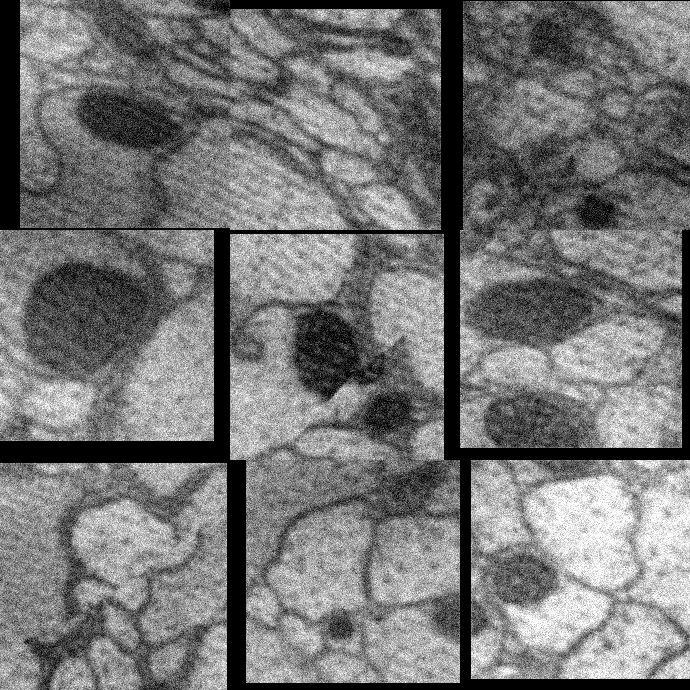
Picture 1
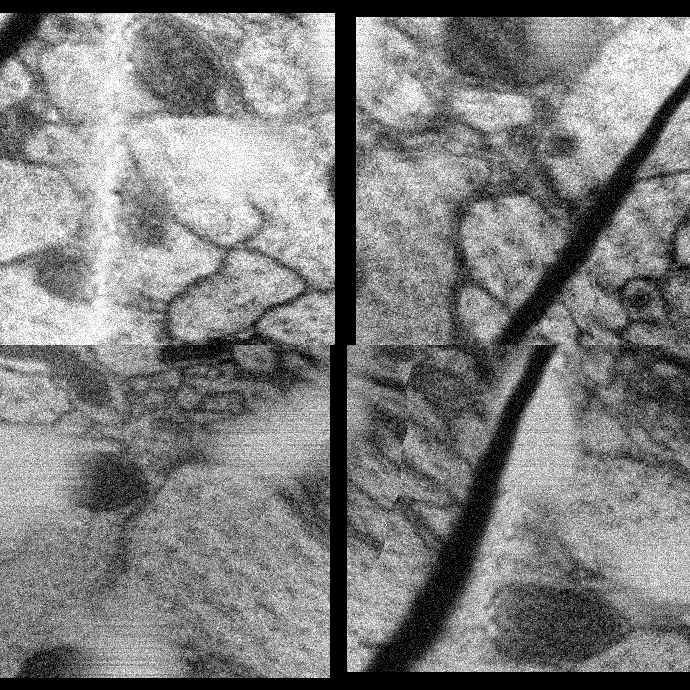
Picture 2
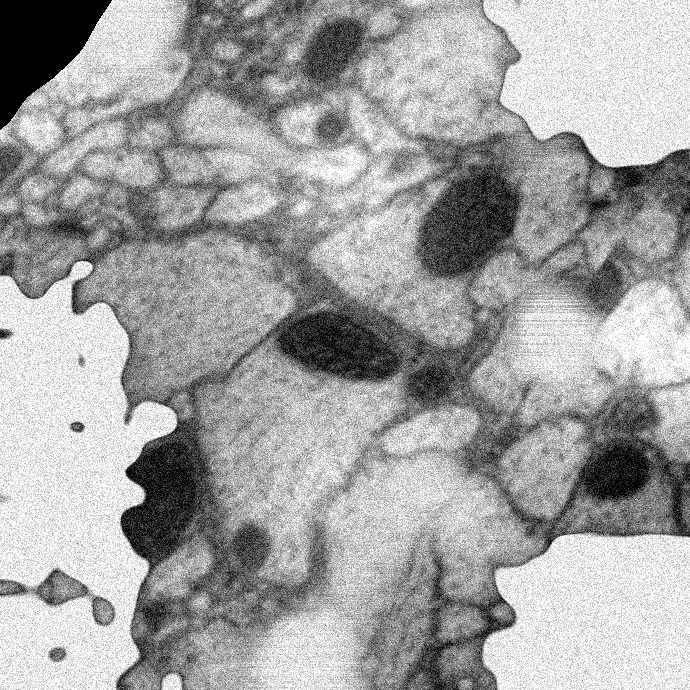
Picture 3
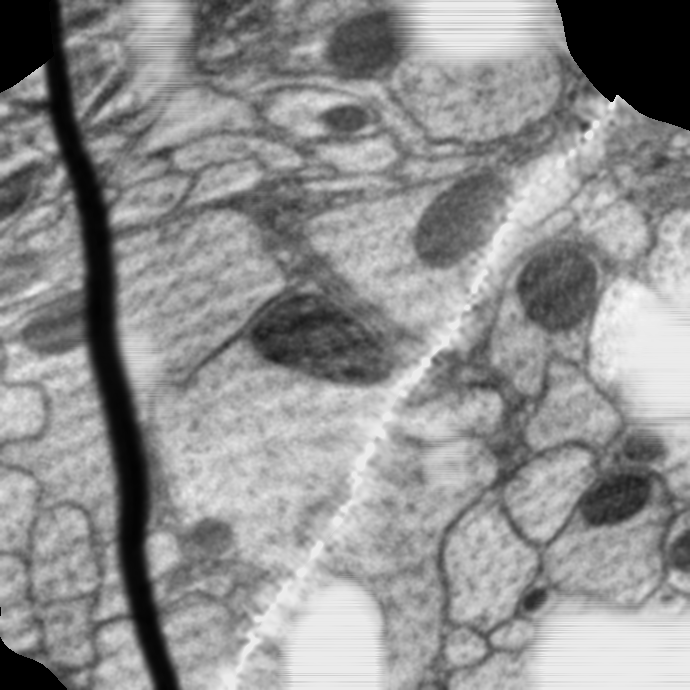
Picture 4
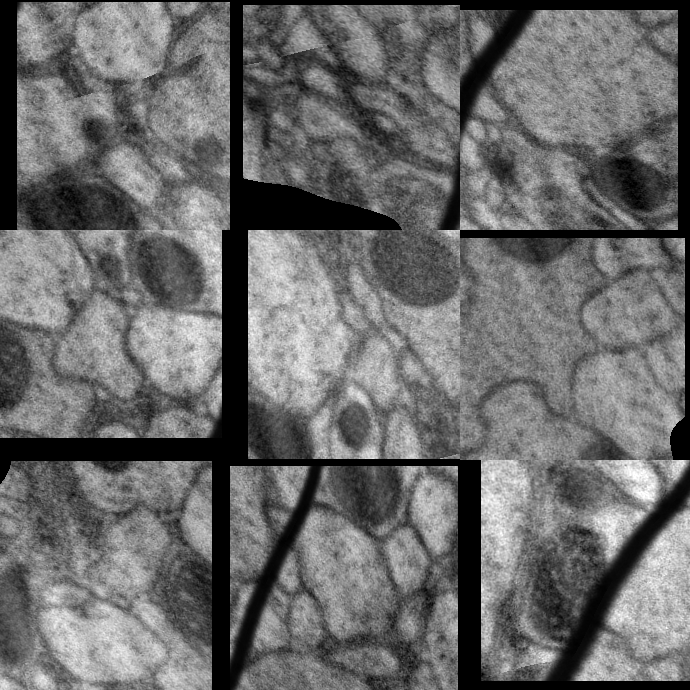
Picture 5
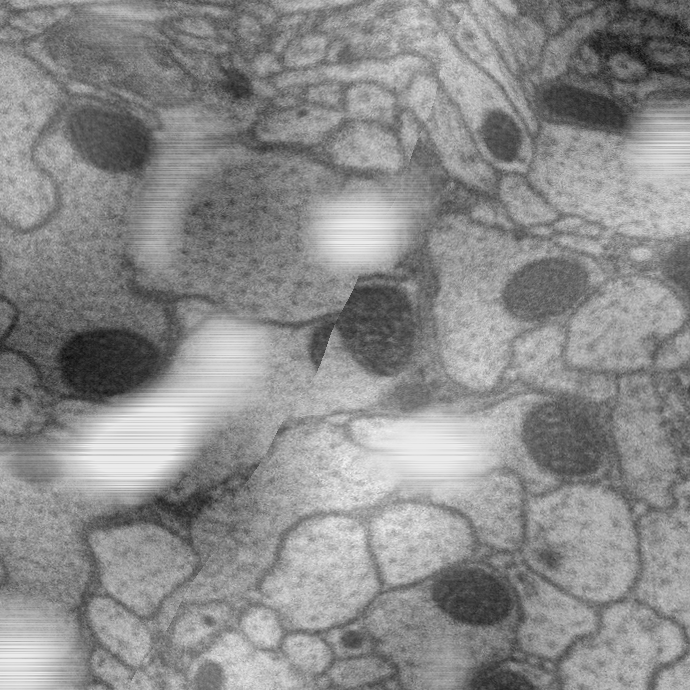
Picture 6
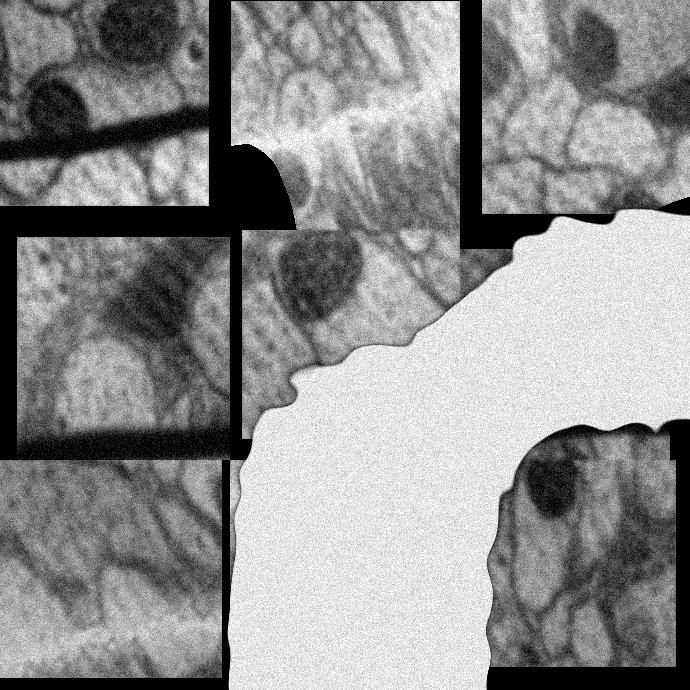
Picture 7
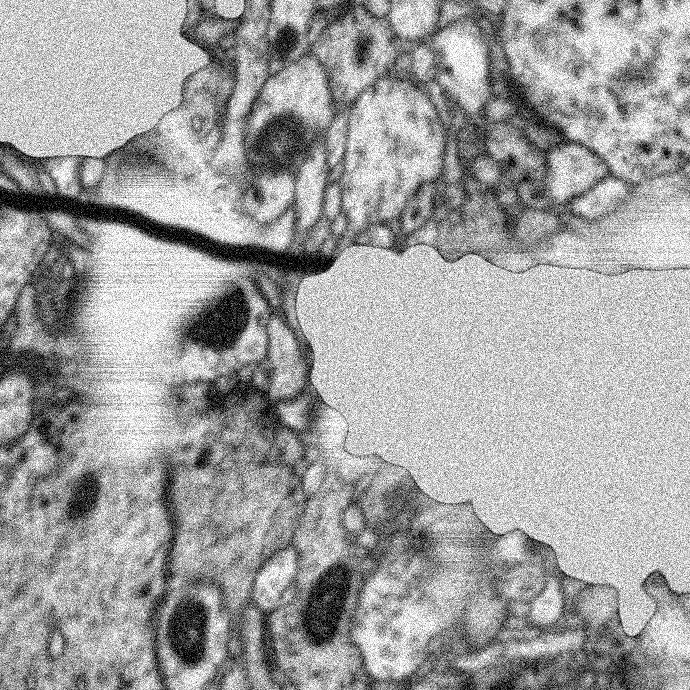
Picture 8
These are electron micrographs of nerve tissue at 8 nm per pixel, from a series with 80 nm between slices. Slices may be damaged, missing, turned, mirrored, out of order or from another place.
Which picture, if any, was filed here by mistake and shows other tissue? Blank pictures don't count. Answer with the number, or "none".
8

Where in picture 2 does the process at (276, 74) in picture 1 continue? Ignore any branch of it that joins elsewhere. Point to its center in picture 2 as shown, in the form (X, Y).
(219, 378)

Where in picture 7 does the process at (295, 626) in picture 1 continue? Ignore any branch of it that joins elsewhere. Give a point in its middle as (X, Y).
(165, 165)

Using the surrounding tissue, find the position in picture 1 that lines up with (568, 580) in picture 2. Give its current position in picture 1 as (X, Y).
(557, 272)

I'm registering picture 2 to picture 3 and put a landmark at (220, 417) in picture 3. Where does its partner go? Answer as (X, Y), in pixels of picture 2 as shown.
(639, 48)

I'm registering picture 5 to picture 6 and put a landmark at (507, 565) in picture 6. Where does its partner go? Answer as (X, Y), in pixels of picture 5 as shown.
(117, 282)

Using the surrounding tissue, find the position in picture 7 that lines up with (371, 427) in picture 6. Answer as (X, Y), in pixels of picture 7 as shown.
(414, 243)

